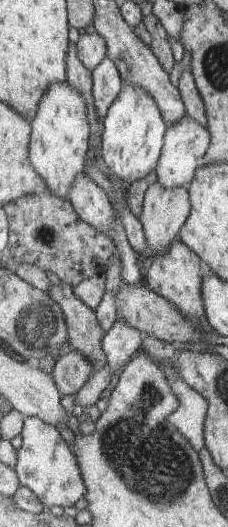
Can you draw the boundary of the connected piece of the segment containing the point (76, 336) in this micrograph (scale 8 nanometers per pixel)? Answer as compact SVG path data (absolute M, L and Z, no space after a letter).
M66 281L59 284L51 284L48 294L61 306L67 320L67 328L70 332L70 348L74 348L90 360L94 360L94 368L104 368L109 364L108 355L102 346L105 330L101 327L97 312L91 309L76 293L74 287Z

